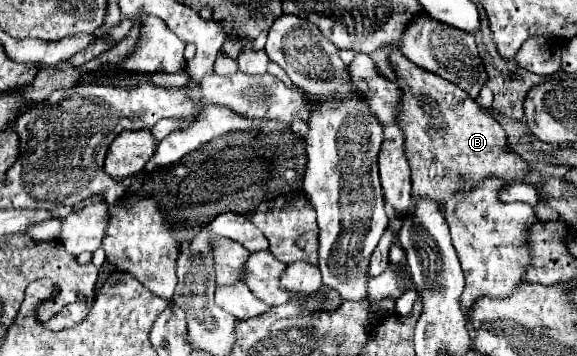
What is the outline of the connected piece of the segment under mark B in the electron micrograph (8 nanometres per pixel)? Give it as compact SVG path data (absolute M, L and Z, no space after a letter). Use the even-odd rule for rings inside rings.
M398 50L392 52L390 60L398 72L396 82L404 90L402 112L398 116L398 124L402 126L404 136L406 136L406 154L408 154L410 170L412 170L412 206L408 208L408 214L416 212L416 202L420 198L428 198L428 200L436 202L438 208L444 212L444 202L450 196L468 194L472 184L476 184L480 180L500 178L506 182L506 186L510 186L514 182L522 182L528 176L530 166L508 146L508 136L490 110L482 108L476 100L472 100L456 84L452 84L428 70L418 68L408 58L404 58Z

